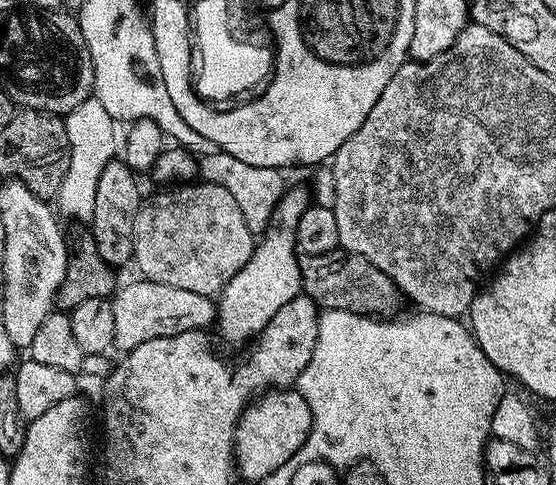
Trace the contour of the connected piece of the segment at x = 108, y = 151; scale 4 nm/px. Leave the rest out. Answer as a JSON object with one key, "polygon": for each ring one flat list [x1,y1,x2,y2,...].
{"polygon":[[93,96,65,115,63,123,68,164,56,197,56,206,63,217,66,215,87,219,93,214,94,193,102,170,117,155,116,122,102,102]]}

